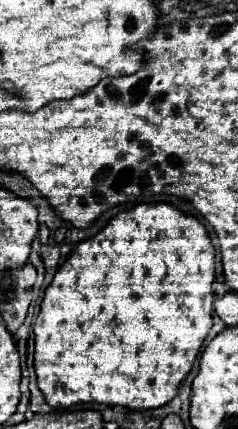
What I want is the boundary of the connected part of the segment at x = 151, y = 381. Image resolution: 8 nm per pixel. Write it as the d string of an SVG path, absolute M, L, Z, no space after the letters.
M151 202L151 204L135 204L129 210L119 212L109 220L109 224L97 232L93 238L87 238L75 246L75 250L69 254L69 258L61 264L55 278L45 290L45 298L41 302L39 316L35 320L33 332L35 332L35 372L37 372L37 386L43 392L45 400L53 408L69 408L73 404L81 402L99 402L109 406L125 406L131 410L149 410L159 408L167 404L175 392L179 382L191 372L193 362L203 346L205 336L209 334L213 322L213 282L215 282L215 248L209 240L207 230L203 224L191 216L179 210L173 204L167 202Z

